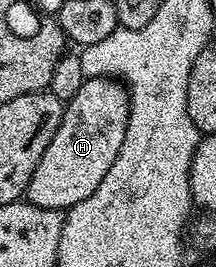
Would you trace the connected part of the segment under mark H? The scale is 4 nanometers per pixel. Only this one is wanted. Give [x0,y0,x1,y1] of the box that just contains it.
[25,75,130,213]

